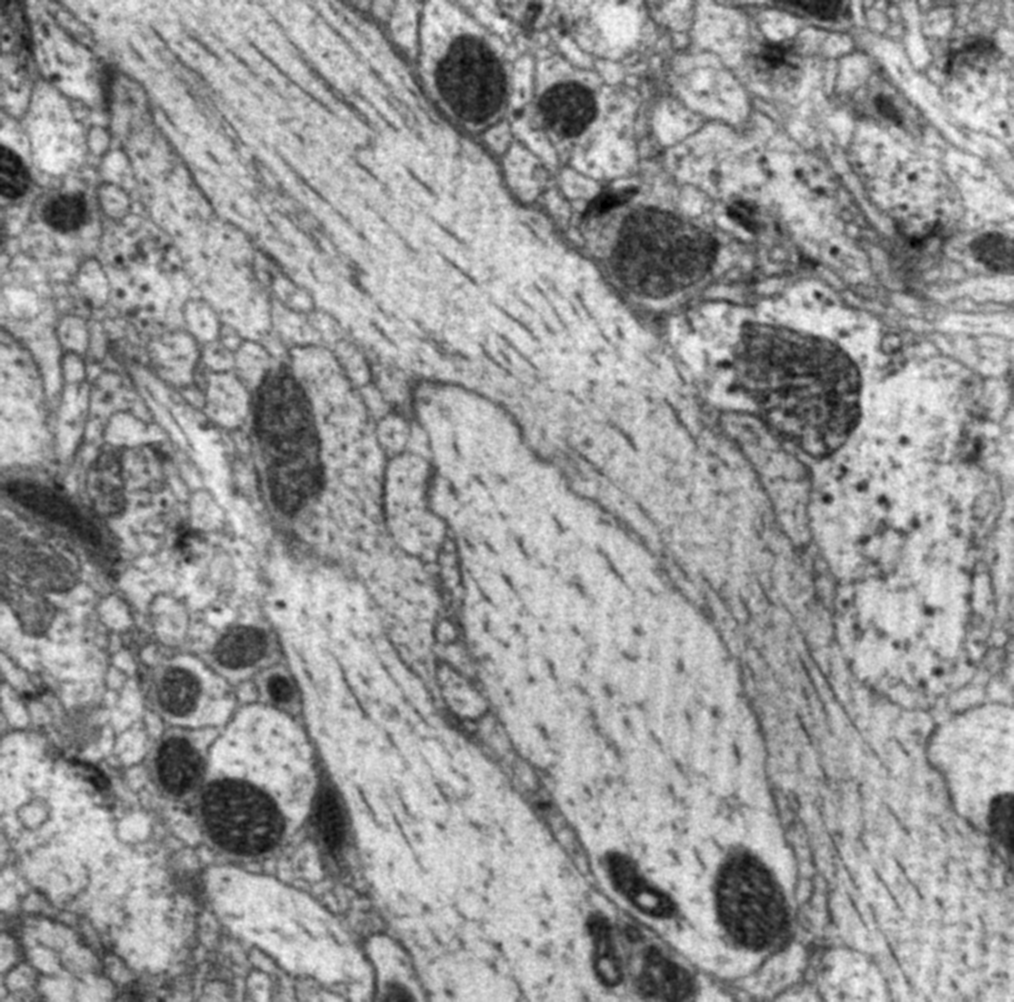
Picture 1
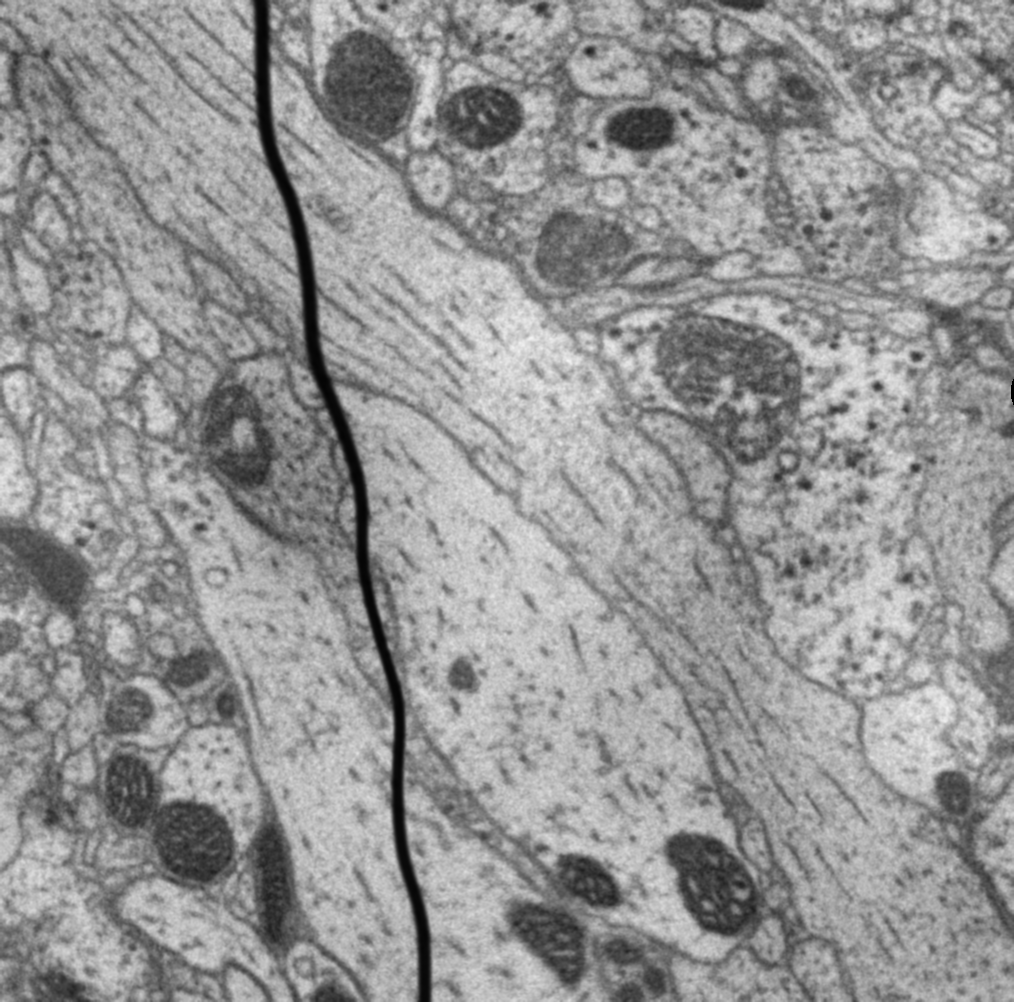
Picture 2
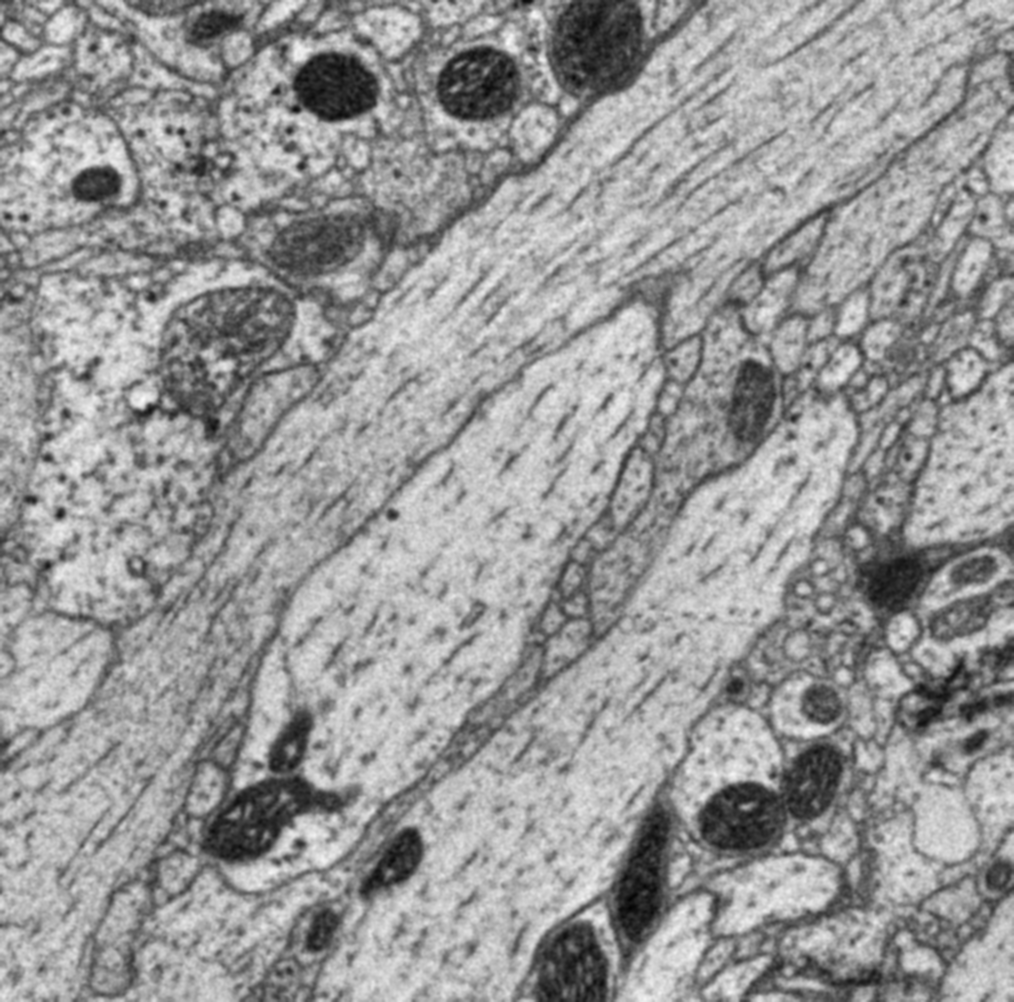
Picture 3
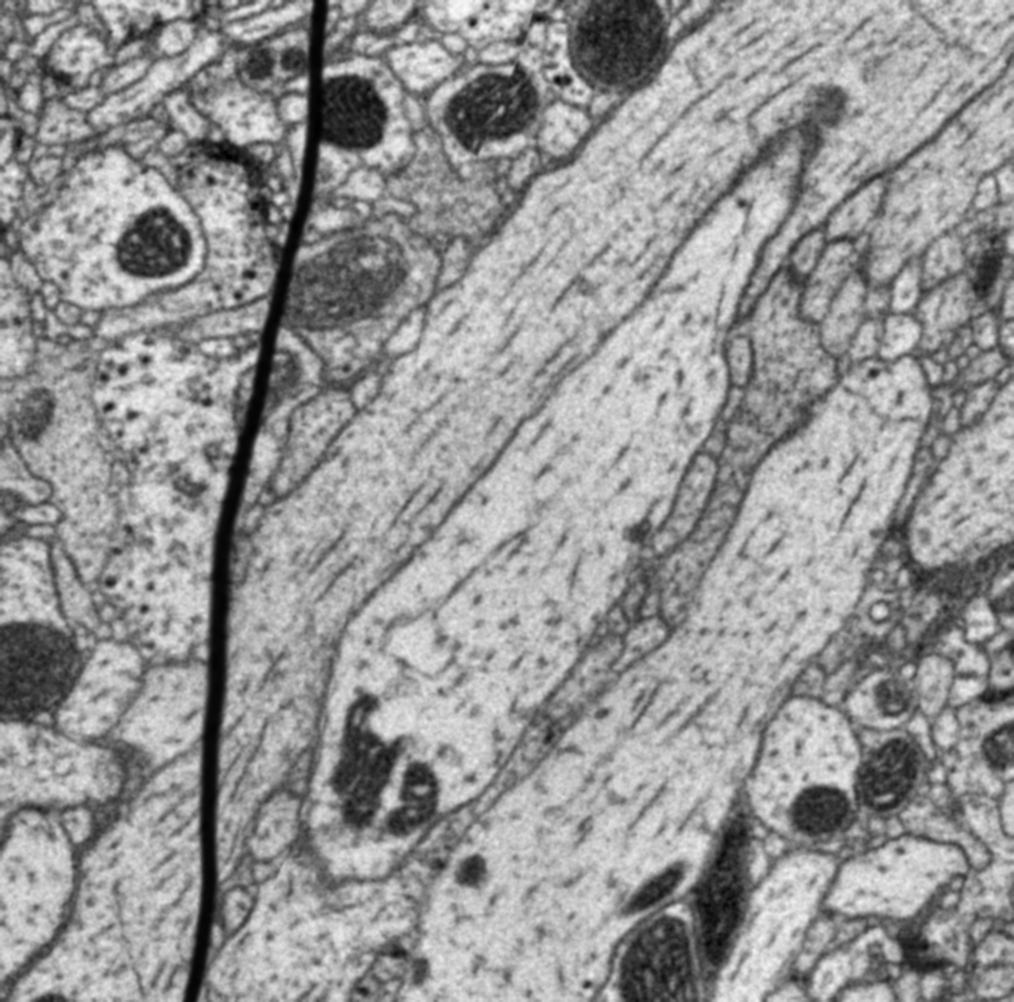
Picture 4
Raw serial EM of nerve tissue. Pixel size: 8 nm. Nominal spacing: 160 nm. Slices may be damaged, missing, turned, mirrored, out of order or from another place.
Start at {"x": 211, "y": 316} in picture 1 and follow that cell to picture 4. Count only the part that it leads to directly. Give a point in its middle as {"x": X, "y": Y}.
{"x": 905, "y": 292}

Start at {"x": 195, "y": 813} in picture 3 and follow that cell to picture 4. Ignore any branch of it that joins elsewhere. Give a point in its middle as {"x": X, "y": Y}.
{"x": 275, "y": 830}

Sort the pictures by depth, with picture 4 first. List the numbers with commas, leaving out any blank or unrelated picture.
4, 3, 2, 1

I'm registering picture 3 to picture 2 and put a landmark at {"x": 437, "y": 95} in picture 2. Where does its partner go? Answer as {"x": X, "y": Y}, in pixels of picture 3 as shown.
{"x": 523, "y": 64}

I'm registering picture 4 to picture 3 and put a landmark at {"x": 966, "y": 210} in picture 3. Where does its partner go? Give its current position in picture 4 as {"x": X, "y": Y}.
{"x": 1001, "y": 198}

